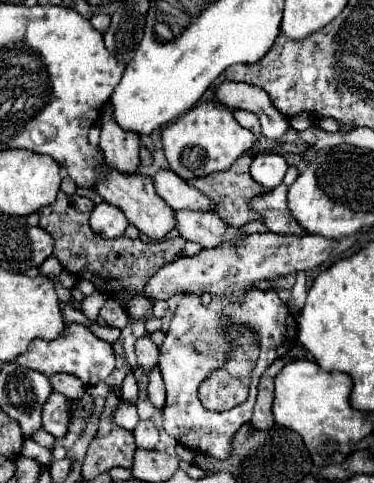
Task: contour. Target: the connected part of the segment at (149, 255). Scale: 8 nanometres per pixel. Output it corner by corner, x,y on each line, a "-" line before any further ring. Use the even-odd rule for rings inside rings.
58,192
56,202
52,206
44,206
38,212
40,228
46,230
54,238
54,256
58,258
58,262
62,264
64,270
68,270
70,274
74,274
78,278
86,278
86,280
94,282
96,288
104,294
132,288
136,292
136,298
130,300
128,316
146,318
152,310
152,302
142,296
144,282
148,282
148,278
152,274
156,274
156,270
160,270
164,264
172,262
178,256
178,252
184,244
184,238
150,242
150,244
144,244
140,240
132,240
126,236
106,240
106,238
96,236
90,230
88,218
90,218
92,210
94,210
94,202
90,198
76,196
76,194
68,196
64,192

